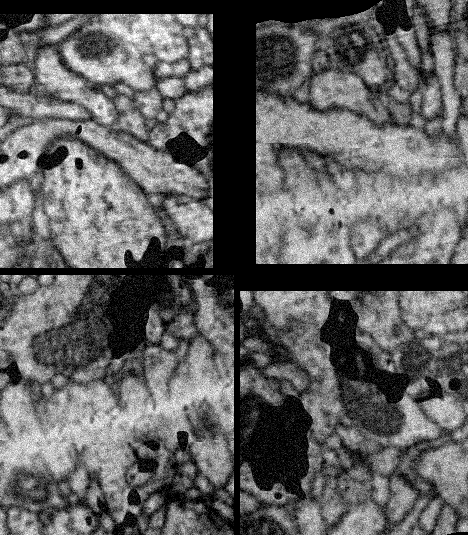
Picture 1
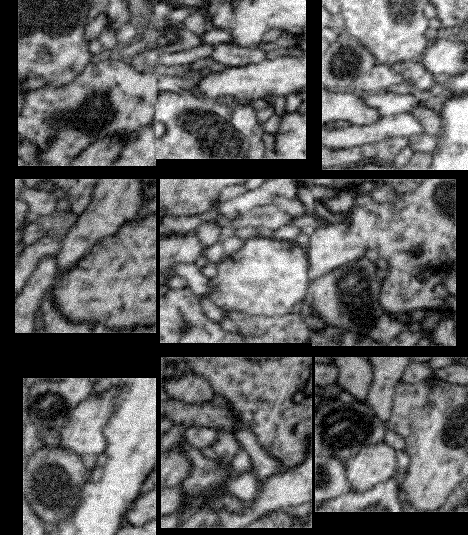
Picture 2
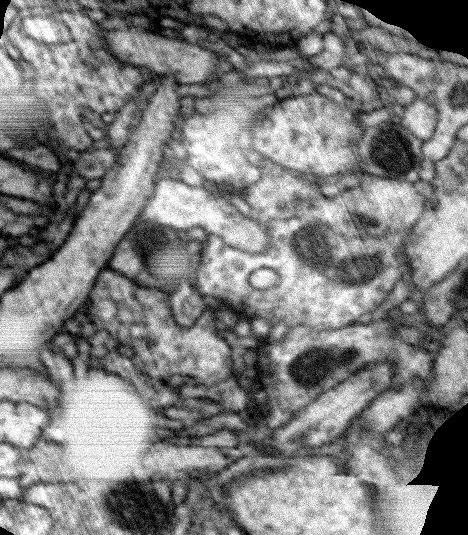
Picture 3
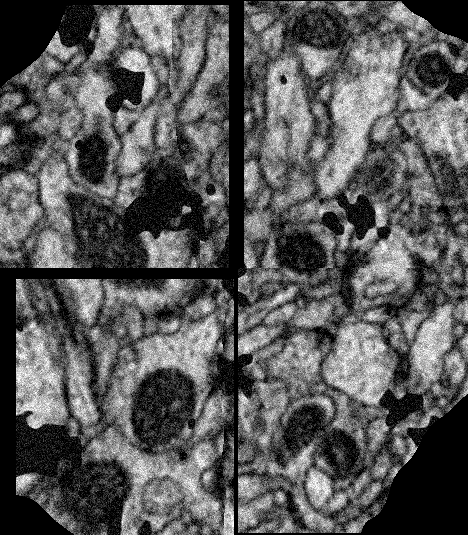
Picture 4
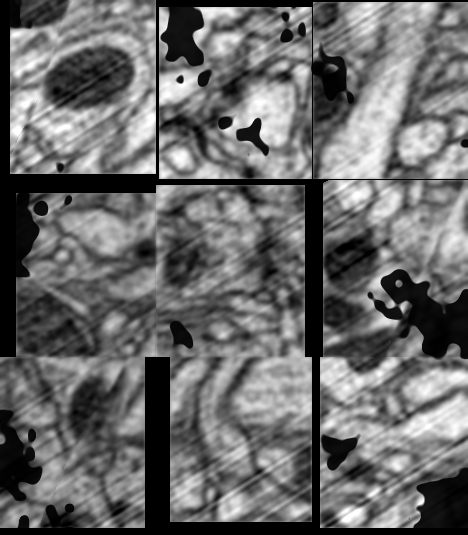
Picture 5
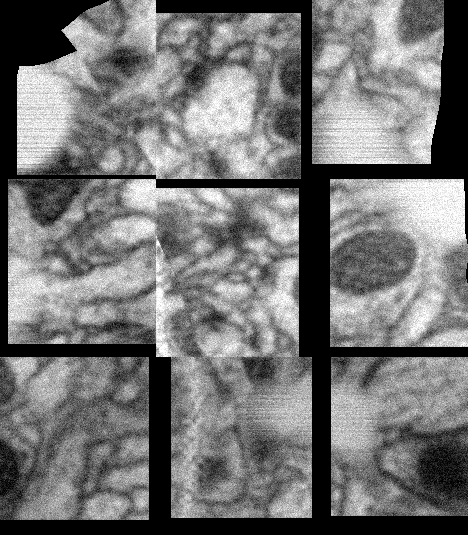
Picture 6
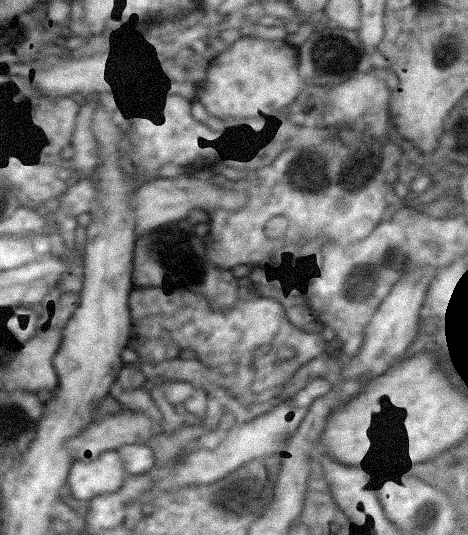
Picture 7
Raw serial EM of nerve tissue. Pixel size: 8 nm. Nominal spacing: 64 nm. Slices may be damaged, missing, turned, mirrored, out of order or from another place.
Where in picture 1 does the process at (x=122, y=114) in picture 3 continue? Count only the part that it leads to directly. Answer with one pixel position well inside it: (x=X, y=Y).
(x=64, y=405)

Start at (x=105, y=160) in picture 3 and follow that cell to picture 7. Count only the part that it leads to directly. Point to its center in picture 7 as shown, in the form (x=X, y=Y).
(x=82, y=197)

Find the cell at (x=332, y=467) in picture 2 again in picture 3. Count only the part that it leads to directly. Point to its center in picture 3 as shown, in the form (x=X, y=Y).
(x=329, y=187)

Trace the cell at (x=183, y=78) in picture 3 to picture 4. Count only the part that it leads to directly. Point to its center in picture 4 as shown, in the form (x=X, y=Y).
(x=433, y=337)

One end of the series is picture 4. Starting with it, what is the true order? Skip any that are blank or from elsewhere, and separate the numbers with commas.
4, 6, 5, 1, 2, 7, 3

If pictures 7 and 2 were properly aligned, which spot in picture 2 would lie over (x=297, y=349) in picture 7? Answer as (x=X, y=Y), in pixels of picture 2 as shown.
(x=27, y=205)

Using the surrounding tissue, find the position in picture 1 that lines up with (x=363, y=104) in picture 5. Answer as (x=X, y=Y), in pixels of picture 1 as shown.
(x=262, y=101)

